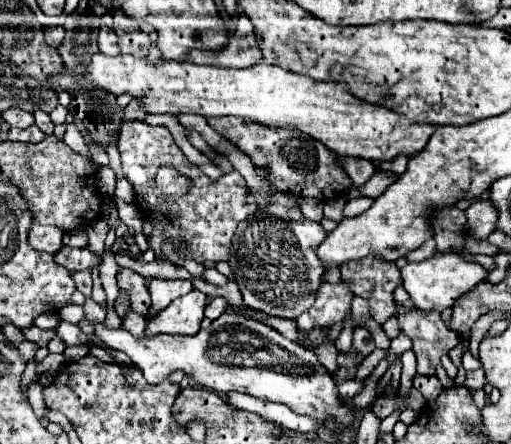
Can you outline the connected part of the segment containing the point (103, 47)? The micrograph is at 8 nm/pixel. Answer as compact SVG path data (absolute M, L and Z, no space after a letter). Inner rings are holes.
M104 27L98 31L100 31L100 35L98 35L100 51L106 55L118 55L120 53L118 51L118 35L112 29L104 29Z

